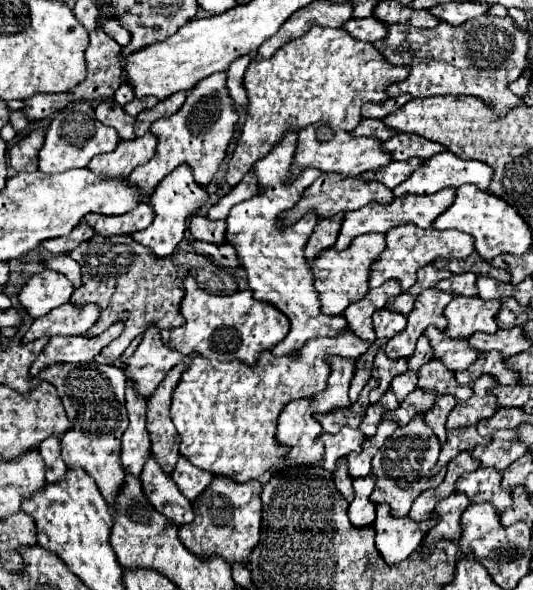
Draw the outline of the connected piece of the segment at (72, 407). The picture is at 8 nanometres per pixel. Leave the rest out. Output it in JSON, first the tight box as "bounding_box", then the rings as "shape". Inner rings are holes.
{"bounding_box":[41,364,127,506],"shape":[[[61,364],[59,372],[47,368],[41,372],[41,382],[47,380],[59,386],[59,396],[65,404],[67,418],[71,428],[63,434],[63,460],[69,468],[87,470],[89,476],[97,482],[105,502],[115,506],[115,496],[123,488],[123,468],[119,466],[121,436],[127,430],[127,410],[125,410],[125,374],[121,368],[111,364]],[[69,370],[73,370],[73,384],[69,384]]]}

